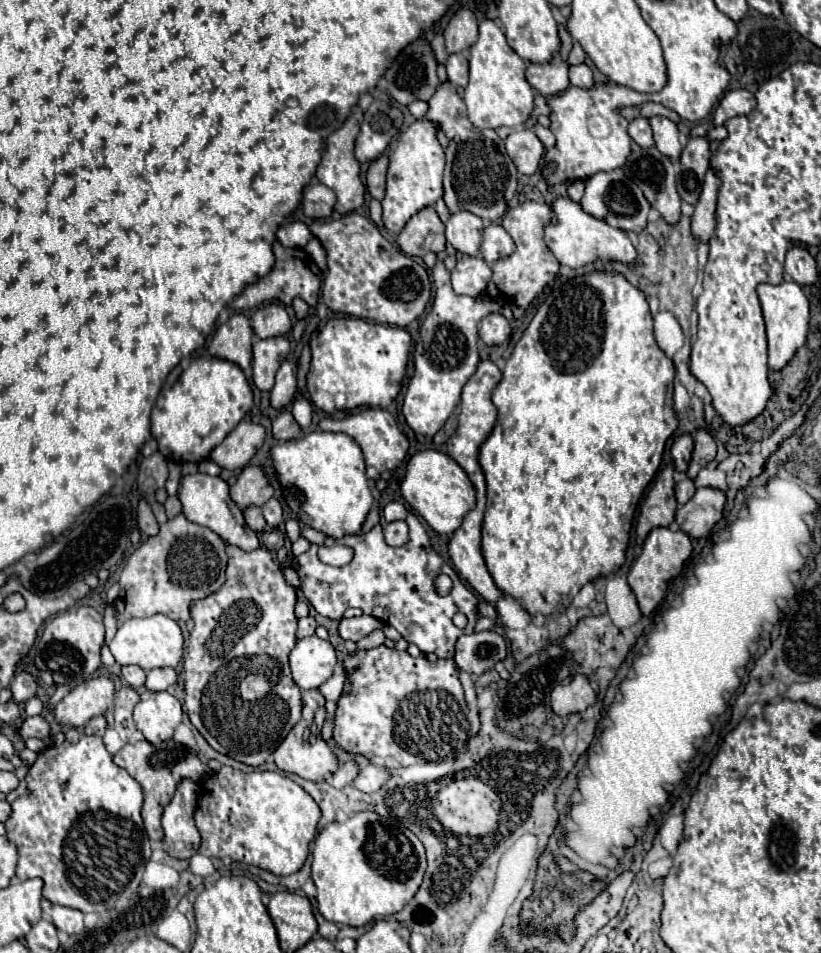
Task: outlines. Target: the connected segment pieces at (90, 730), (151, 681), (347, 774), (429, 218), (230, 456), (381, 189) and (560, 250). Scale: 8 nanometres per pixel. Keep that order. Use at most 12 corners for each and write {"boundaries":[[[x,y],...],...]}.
{"boundaries":[[[95,716],[85,726],[85,734],[103,736],[105,716]],[[173,668],[147,672],[149,690],[167,690],[177,684],[179,674]],[[355,760],[341,764],[331,776],[335,788],[345,788],[359,772]],[[435,206],[419,210],[397,236],[409,256],[445,250]],[[243,420],[211,460],[243,468],[263,446],[265,428]],[[387,156],[369,164],[367,192],[375,200],[385,196]],[[569,196],[551,204],[545,244],[559,264],[635,262],[625,230]]]}

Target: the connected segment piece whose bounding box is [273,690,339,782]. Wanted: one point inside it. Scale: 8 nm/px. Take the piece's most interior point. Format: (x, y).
(314, 762)

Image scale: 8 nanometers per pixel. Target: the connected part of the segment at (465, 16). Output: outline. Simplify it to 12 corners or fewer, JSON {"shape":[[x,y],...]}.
{"shape":[[461,6],[443,34],[449,54],[475,42],[477,18]]}

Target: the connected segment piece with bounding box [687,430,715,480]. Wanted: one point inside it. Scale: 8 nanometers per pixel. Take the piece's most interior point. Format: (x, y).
(704, 452)

